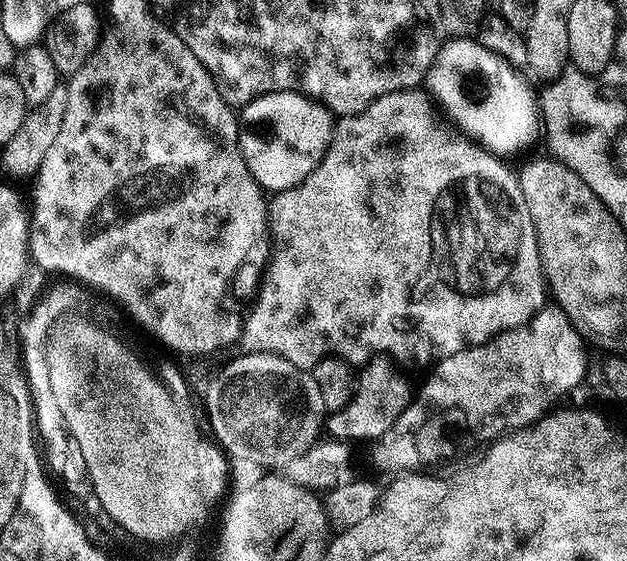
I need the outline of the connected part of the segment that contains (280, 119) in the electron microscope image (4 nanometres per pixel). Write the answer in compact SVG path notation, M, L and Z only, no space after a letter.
M300 92L258 96L240 112L240 143L248 170L267 193L287 192L309 178L322 161L332 135L332 116Z

